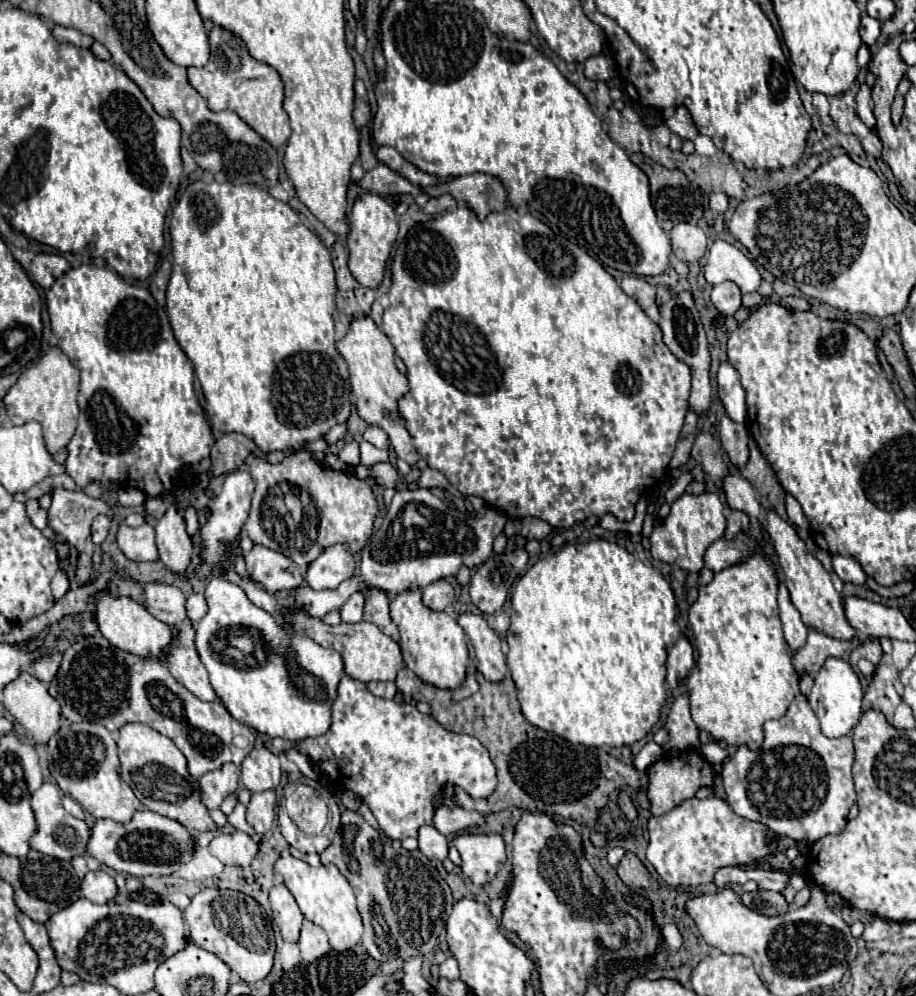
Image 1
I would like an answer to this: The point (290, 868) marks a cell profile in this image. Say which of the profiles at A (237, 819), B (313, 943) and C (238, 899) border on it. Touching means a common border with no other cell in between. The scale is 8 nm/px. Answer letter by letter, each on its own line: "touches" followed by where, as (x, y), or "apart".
A: apart
B: touches (322, 929)
C: apart

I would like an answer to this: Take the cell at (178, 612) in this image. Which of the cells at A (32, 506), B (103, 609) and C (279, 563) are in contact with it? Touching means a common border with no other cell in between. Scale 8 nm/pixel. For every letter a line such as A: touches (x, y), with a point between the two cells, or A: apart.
A: apart
B: touches (157, 618)
C: apart

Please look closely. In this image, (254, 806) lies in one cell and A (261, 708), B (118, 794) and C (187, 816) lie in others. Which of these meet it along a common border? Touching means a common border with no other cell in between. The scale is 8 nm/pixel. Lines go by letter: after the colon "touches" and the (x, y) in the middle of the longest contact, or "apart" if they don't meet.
A: apart
B: apart
C: apart

